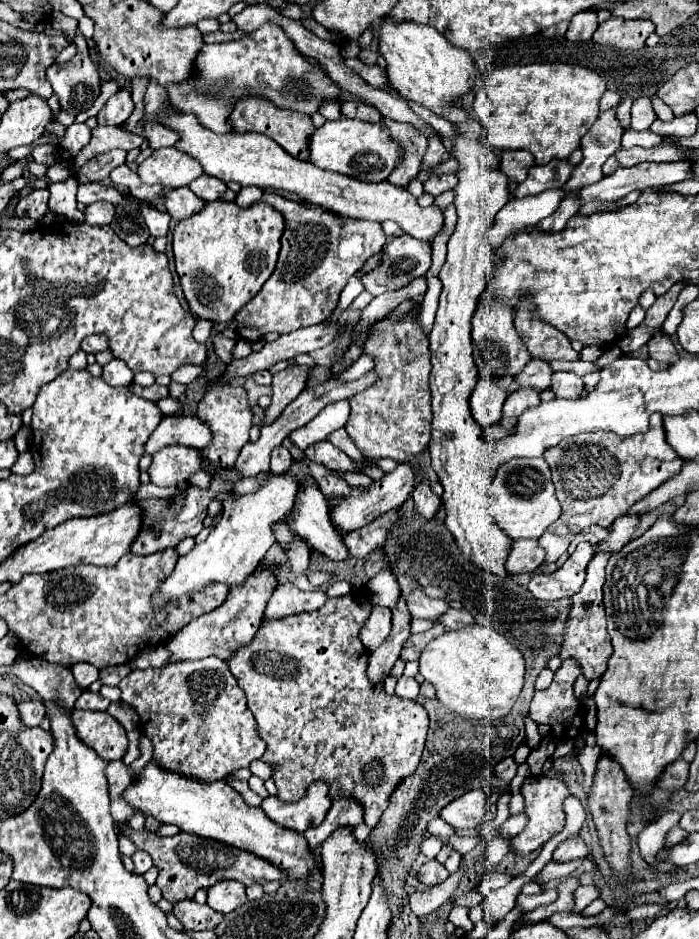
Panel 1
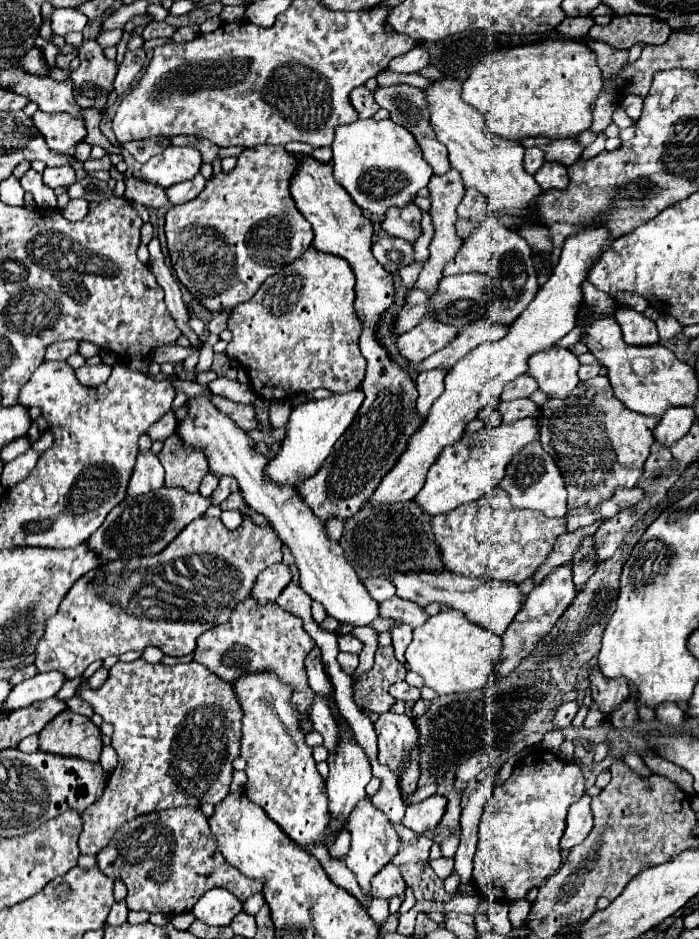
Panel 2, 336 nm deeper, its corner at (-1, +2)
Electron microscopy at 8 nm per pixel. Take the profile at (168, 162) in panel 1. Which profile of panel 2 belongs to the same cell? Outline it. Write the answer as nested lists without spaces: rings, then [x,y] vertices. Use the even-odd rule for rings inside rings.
[[[168,146],[164,152],[150,158],[140,168],[140,178],[144,178],[150,184],[170,188],[172,184],[192,180],[200,172],[202,156],[198,150],[186,146],[176,148]]]

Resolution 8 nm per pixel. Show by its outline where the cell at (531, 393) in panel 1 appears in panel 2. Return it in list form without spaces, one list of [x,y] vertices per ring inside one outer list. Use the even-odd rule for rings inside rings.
[[[522,398],[522,400],[512,400],[512,402],[500,402],[498,412],[502,414],[502,422],[510,424],[524,416],[532,416],[534,412],[538,412],[538,406],[530,398]]]

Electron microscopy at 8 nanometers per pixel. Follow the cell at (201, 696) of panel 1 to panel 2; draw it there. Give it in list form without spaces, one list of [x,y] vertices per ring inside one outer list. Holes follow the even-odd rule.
[[[138,658],[128,664],[118,662],[112,666],[108,680],[98,690],[80,682],[76,696],[88,702],[104,722],[114,724],[112,748],[118,754],[118,766],[114,768],[104,794],[84,812],[84,828],[78,840],[82,854],[96,856],[102,852],[116,834],[116,828],[136,816],[168,808],[198,808],[200,804],[218,804],[226,798],[234,772],[232,762],[240,756],[240,720],[244,716],[234,684],[220,680],[198,662],[166,666],[148,664]]]

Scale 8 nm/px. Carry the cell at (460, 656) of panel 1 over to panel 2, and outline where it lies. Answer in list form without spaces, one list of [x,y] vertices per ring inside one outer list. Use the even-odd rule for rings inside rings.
[[[448,608],[414,630],[414,638],[406,650],[406,662],[408,668],[418,672],[424,678],[424,684],[438,694],[482,690],[490,678],[496,676],[494,670],[502,662],[502,638]]]

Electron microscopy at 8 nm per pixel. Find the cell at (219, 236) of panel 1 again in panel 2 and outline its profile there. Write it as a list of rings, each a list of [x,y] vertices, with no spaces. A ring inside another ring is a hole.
[[[284,146],[248,148],[238,156],[236,168],[228,174],[220,172],[218,176],[212,176],[196,200],[168,210],[164,230],[174,272],[188,292],[210,312],[232,310],[238,304],[248,302],[268,276],[294,262],[312,244],[312,228],[296,210],[288,190],[294,170],[296,160],[284,150]]]

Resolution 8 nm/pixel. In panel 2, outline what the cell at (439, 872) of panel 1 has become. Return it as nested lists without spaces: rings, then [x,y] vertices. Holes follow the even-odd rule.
[[[386,864],[372,880],[372,896],[392,898],[406,890],[406,882],[394,864]]]

